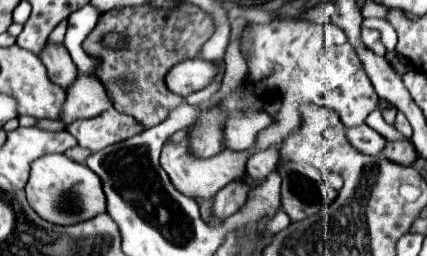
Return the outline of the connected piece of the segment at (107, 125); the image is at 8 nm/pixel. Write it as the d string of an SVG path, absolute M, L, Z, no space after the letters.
M106 110L92 120L72 122L72 126L68 126L66 130L78 140L82 148L94 152L104 146L124 142L132 134L138 134L140 126L136 124L134 118L128 118L118 110Z

